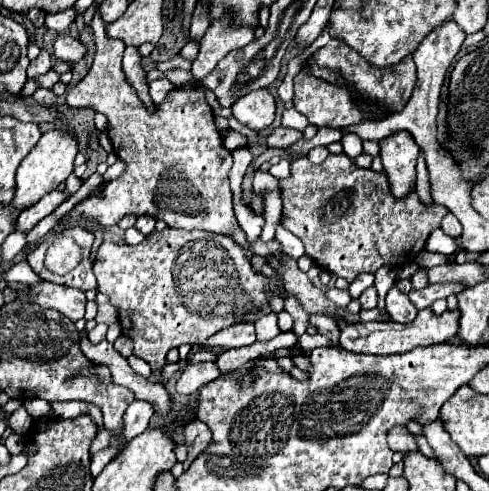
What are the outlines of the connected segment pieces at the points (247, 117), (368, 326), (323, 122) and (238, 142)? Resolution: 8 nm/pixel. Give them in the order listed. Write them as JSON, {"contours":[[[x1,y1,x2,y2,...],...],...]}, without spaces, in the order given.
{"contours":[[[262,88,262,90,254,90,246,96,242,96,234,106,232,106,234,118,252,128,252,130,264,130,274,122,276,116,276,102,274,96]],[[428,308,420,310,414,322,410,324,396,324,396,322,360,322,360,324,346,324,338,322,340,338,338,346,342,350,354,352,354,354,378,354,378,356,390,356,390,354,404,354,416,346,432,346,450,340,458,332,458,318,460,312,444,312,442,316,434,316]],[[306,68,302,72,298,72,298,76,294,78,294,108,300,114,304,114,308,118,308,122,314,124,316,128,324,128,324,126,326,128,346,128,350,124,364,120,362,110,354,104,352,90,318,80]],[[230,130,227,133,223,143,227,149,229,149,230,151,233,151,239,147,246,146,248,143,248,139,246,136,241,135,241,133]]]}

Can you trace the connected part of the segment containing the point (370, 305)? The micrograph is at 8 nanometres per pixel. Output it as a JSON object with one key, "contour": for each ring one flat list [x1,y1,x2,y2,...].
{"contour":[[370,286,370,288,366,289,366,292,363,292,359,297,359,301,361,304,361,309,363,310,376,308,378,303,378,294,376,288,374,286]]}

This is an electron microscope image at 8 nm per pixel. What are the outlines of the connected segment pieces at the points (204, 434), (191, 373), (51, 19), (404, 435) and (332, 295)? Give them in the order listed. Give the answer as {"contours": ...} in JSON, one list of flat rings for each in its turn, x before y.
{"contours":[[[198,418,192,420,190,424,184,426,184,436,186,436,186,448,188,448,188,458,186,462,192,464,194,458,210,444,212,432,206,424,202,424]],[[202,362,202,364,194,364,194,366,186,366,178,384,176,384,176,392,178,394,196,394,204,384,216,380,220,376,220,370,214,362]],[[70,6,66,10,60,10,60,12,54,12,54,14,46,14,46,28,64,32,64,30,68,30,68,26,74,20,76,20,76,8]],[[394,430,394,432,390,432,388,446,390,446,390,450,402,452,402,454,408,454,408,452,418,450,416,440,414,440,414,436,408,430]],[[330,288,328,292,326,292,326,296,332,300,332,302,336,302,338,306,348,306,348,302,350,302,350,296,348,296,348,290,336,290,336,288]]]}

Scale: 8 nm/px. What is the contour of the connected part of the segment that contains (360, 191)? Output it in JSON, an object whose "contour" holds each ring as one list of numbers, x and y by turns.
{"contour":[[330,154,322,164,312,164,308,158,298,158,290,164,290,176,278,182,284,204,282,226,304,242,306,254,318,262,324,270,352,282,358,274,374,274,382,266,404,266,424,250,432,230,440,228,442,218,448,214,444,206,424,206,416,192,404,200,394,200,388,188,386,174,358,168,346,154]]}

